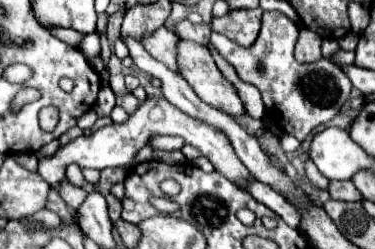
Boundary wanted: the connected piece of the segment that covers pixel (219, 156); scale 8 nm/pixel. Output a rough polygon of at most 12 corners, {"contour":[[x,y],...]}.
{"contour":[[147,98],[109,124],[39,160],[53,188],[69,164],[133,168],[155,136],[181,136],[245,190],[253,176],[219,128]]}

